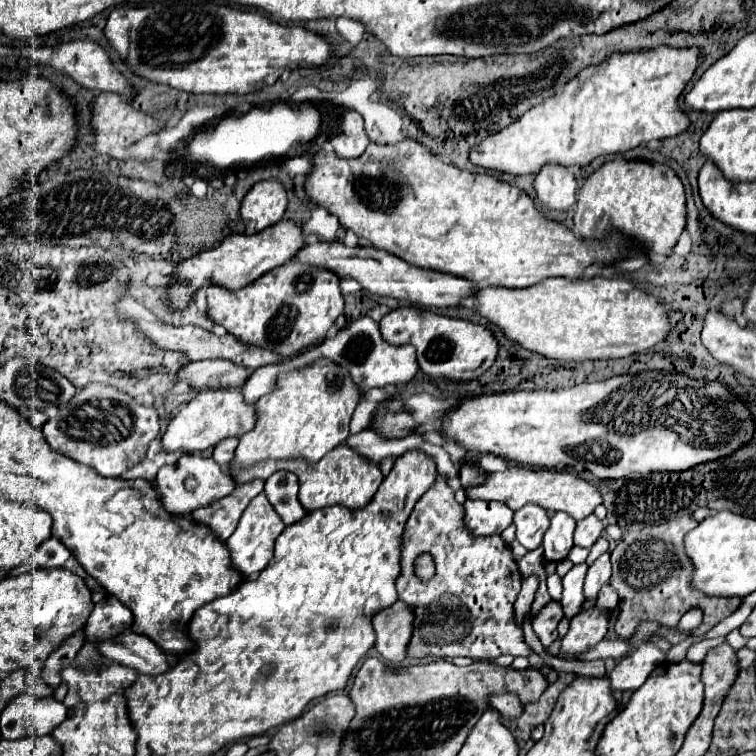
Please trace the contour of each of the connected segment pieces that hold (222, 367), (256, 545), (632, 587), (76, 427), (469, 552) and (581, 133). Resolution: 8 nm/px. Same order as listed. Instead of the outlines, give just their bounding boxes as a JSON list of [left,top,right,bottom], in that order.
[[177,359,247,391],[227,493,285,577],[611,517,741,639],[43,383,159,477],[395,481,529,659],[469,47,699,175]]

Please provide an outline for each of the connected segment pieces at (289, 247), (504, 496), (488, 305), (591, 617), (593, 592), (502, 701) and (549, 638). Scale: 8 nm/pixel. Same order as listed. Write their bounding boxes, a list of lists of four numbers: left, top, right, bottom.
[[165,221,303,311],[467,467,601,521],[473,277,669,361],[559,607,609,657],[583,553,611,601],[489,695,523,719],[533,601,563,647]]

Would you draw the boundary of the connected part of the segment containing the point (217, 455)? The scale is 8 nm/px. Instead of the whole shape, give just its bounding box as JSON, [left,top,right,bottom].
[213,437,237,465]

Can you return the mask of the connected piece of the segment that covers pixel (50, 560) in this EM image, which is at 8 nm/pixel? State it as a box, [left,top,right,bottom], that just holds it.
[33,537,71,569]

